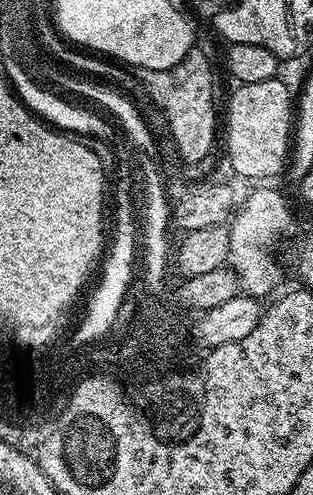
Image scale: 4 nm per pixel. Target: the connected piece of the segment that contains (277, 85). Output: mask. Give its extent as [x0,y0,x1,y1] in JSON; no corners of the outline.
[223,79,295,177]

